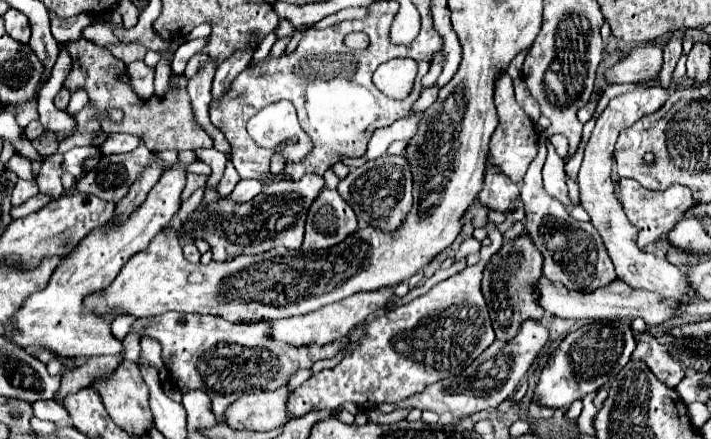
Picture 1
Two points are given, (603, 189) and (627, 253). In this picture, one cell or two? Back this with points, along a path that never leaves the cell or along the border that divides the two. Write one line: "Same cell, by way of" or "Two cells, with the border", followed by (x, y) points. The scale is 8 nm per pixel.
Same cell, by way of (617, 221)

